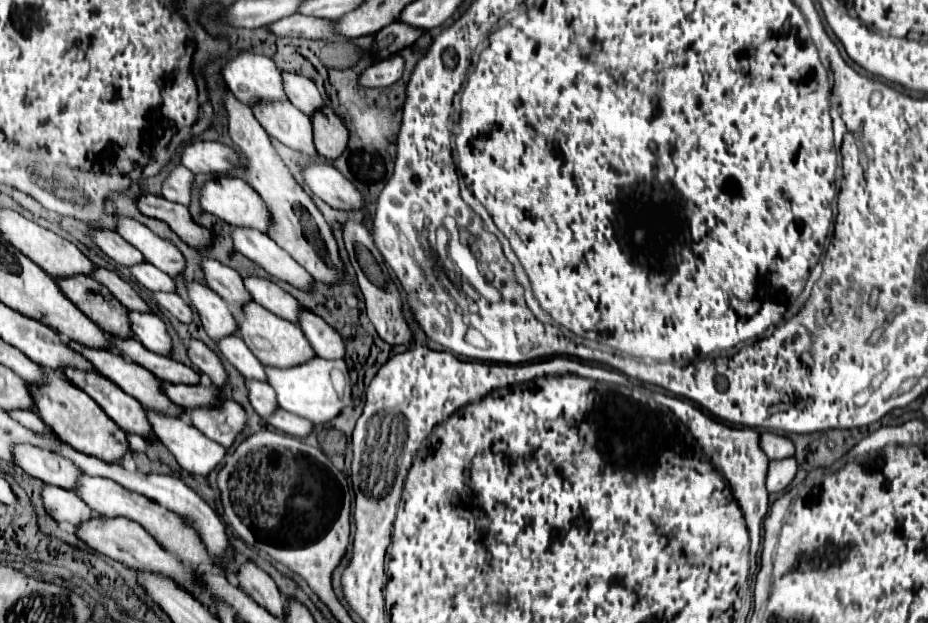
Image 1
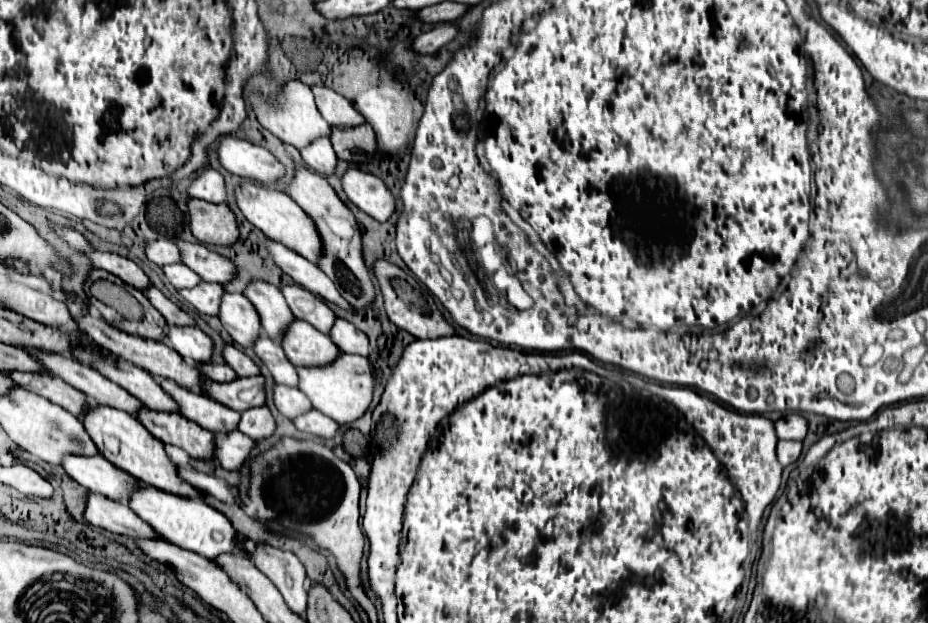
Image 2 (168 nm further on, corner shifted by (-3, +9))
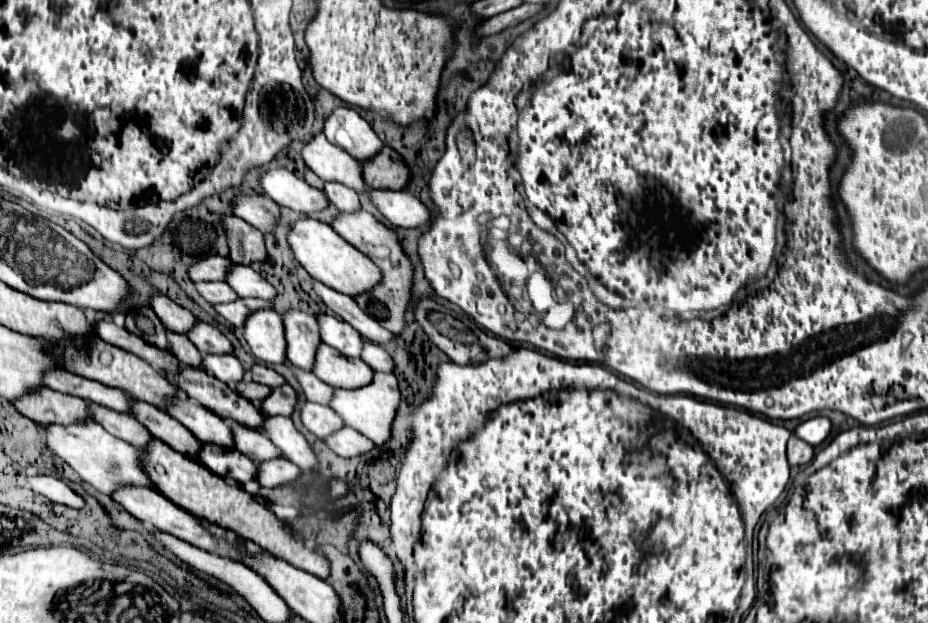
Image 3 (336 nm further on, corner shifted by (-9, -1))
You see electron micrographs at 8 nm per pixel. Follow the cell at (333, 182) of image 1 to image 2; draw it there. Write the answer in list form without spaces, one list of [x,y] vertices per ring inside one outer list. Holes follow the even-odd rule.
[[[349,167],[341,175],[341,185],[349,201],[367,215],[371,215],[373,219],[377,219],[379,223],[385,223],[391,217],[395,201],[391,191],[379,177],[359,167]]]

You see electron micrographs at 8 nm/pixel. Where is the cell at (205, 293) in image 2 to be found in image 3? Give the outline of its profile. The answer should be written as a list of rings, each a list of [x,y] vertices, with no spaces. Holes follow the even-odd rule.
[[[237,299],[233,303],[223,303],[217,305],[215,309],[235,327],[243,327],[245,317],[249,317],[255,309],[271,309],[271,301],[261,301],[261,299]]]

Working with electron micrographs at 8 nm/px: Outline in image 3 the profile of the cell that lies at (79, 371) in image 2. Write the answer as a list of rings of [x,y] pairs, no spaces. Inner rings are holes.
[[[137,401],[135,411],[131,411],[131,415],[135,415],[157,439],[171,445],[175,451],[191,459],[199,455],[203,443],[195,439],[195,435],[191,435],[191,431],[187,431],[187,427],[183,427],[177,419],[171,419],[165,411],[159,411],[157,407],[151,407],[149,403]]]

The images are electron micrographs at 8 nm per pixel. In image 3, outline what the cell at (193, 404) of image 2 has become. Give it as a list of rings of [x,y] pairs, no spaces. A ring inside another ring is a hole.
[[[231,423],[231,429],[233,429],[233,439],[235,439],[235,449],[243,451],[243,455],[253,459],[255,463],[285,457],[281,453],[281,449],[275,447],[273,441],[267,435],[263,435],[261,431],[243,427],[239,423]]]

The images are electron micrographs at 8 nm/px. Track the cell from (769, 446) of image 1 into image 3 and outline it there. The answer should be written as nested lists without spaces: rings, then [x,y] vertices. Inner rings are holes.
[[[813,417],[805,423],[801,423],[795,429],[795,435],[799,435],[803,441],[811,443],[811,445],[819,445],[821,441],[825,441],[825,437],[831,431],[831,419],[827,417]]]

